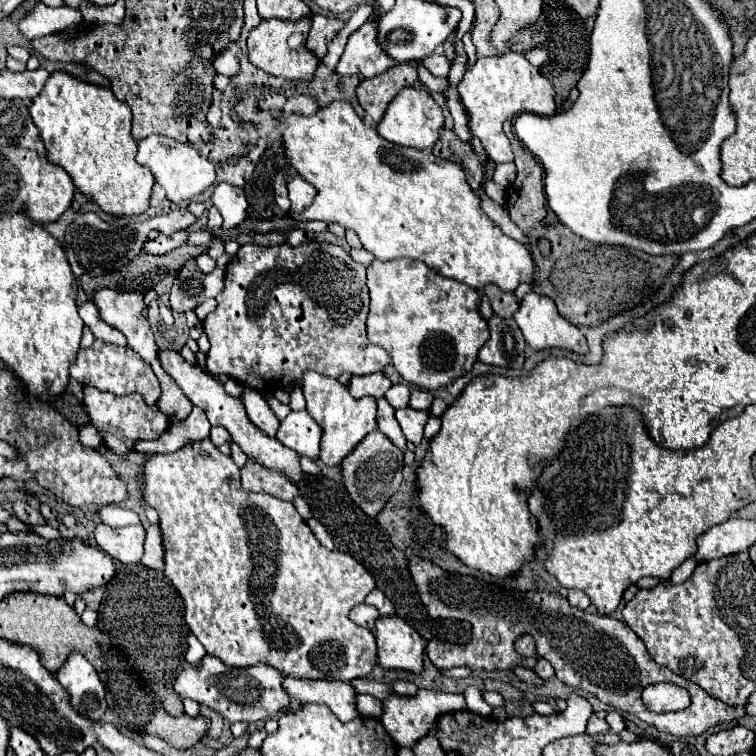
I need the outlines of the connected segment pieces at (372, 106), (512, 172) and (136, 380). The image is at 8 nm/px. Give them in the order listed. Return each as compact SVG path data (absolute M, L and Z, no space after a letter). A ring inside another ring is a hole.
M399 63L397 67L389 69L387 73L381 73L379 77L363 79L361 85L357 87L357 99L365 109L365 113L371 117L371 121L379 123L393 97L401 89L413 87L415 83L417 83L417 71L413 69L413 65Z
M513 162L511 163L500 163L497 164L494 175L493 181L501 186L507 187L513 181L515 181L517 177L517 169ZM505 169L509 169L509 171L505 171Z
M95 341L89 349L81 349L77 353L77 359L69 367L69 375L77 379L81 385L93 385L101 391L111 391L115 395L129 395L129 393L141 393L149 405L153 405L159 399L159 381L151 369L149 363L145 363L131 347L117 347L103 341Z

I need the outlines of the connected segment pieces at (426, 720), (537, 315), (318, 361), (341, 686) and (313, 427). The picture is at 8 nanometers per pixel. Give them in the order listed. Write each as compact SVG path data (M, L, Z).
M419 689L417 695L413 697L401 697L397 693L391 693L385 701L383 701L383 715L381 715L381 723L383 727L387 729L387 733L401 745L401 747L411 747L413 743L417 743L421 737L425 737L437 715L441 713L449 713L453 709L453 703L451 701L457 701L457 709L463 711L467 709L465 705L465 697L463 695L457 695L457 693L443 693L443 691L427 691L427 689Z
M535 291L527 293L521 301L521 307L519 311L513 315L513 319L517 321L525 341L533 347L533 349L547 349L547 347L563 347L563 349L569 349L569 351L575 351L575 353L581 353L585 355L587 353L587 341L583 337L583 333L579 331L577 325L569 323L565 317L559 315L555 303L545 297L545 295L539 295Z
M311 241L305 243L301 247L289 247L289 245L281 245L281 247L263 247L263 245L241 245L237 255L231 259L231 263L227 265L225 271L225 287L223 291L215 297L217 299L217 309L213 313L209 313L203 321L203 329L205 335L209 337L211 349L207 353L205 359L205 371L211 373L213 377L219 375L227 375L251 389L257 389L261 393L275 393L277 389L285 389L293 383L293 373L291 369L297 369L297 379L301 379L303 371L310 366L314 371L327 375L327 377L339 377L341 373L351 373L351 375L369 375L369 373L377 373L383 371L383 367L389 363L389 355L377 347L371 345L367 335L365 335L365 319L367 319L367 311L369 311L369 293L367 293L367 285L365 285L365 267L361 267L359 263L355 263L349 253L343 247L337 245L327 245L327 243L319 243L319 241Z
M283 677L283 689L291 699L301 703L323 703L339 721L359 715L355 707L355 691L343 681L305 681L303 677Z
M291 411L289 417L285 417L279 425L277 441L315 461L319 457L321 435L321 427L307 411Z

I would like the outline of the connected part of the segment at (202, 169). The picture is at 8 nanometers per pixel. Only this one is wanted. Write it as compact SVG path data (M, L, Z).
M149 135L149 137L141 139L139 151L137 151L137 163L151 169L155 181L163 185L163 189L167 191L167 197L173 203L191 201L195 195L203 193L215 181L215 169L213 169L211 161L201 157L201 153L197 149L193 149L191 145L185 145L171 137Z

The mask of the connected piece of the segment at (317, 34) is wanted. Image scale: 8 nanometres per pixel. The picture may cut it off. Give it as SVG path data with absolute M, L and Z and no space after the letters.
M315 15L313 17L313 25L309 31L309 39L307 39L307 47L319 57L323 59L327 53L327 43L345 27L345 21L337 19L337 17L323 17L323 15Z

